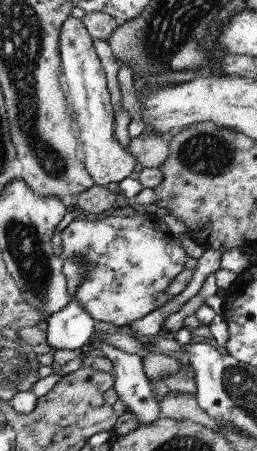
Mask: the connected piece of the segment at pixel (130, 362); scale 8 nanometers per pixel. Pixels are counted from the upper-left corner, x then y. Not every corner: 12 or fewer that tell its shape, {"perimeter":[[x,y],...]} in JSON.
{"perimeter":[[90,340],[112,363],[112,389],[140,426],[158,420],[141,356]]}

